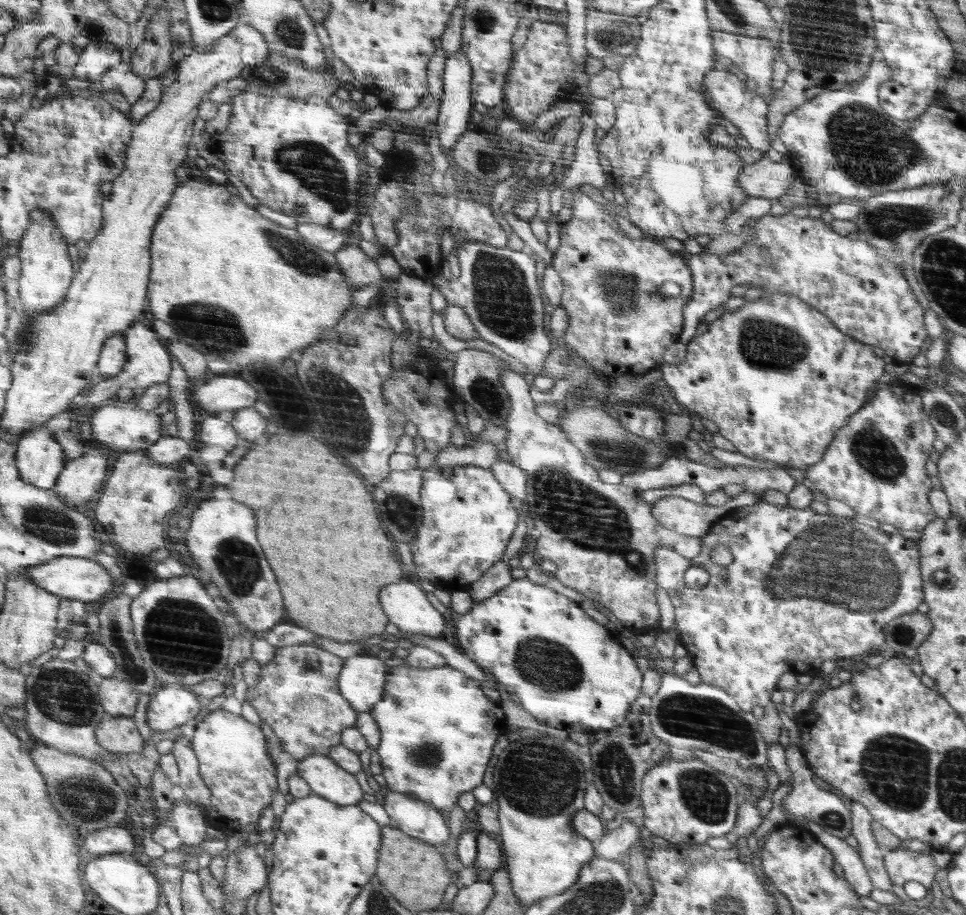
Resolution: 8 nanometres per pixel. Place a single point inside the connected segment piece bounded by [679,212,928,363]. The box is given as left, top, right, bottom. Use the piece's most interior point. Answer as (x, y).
(867, 297)

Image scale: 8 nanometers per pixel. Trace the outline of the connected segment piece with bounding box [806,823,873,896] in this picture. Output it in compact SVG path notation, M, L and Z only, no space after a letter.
M808 823L806 830L812 832L820 843L826 845L836 855L836 861L842 866L844 876L855 888L855 892L859 896L870 896L870 892L873 890L872 882L858 850L848 845L844 839L828 834L818 823Z

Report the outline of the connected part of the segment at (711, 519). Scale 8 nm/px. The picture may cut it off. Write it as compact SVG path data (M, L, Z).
M746 491L739 496L730 498L721 506L698 504L680 497L666 497L652 503L653 516L660 525L676 533L701 537L728 512L743 506L756 504L758 497L755 493Z

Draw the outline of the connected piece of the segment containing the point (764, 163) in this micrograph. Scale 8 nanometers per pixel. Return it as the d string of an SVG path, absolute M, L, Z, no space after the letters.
M764 155L755 163L744 166L736 181L746 191L748 198L764 197L772 200L784 196L790 184L799 179L795 170L787 157L781 162L774 162Z

